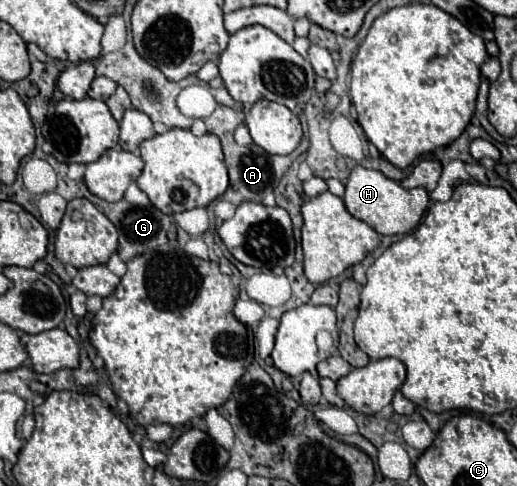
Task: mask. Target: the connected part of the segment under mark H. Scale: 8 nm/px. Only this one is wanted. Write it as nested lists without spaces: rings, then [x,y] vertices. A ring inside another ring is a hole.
[[[356,165],[346,181],[346,193],[344,193],[346,209],[350,211],[350,215],[364,221],[380,235],[412,233],[418,227],[418,223],[428,207],[428,201],[430,201],[430,197],[428,197],[426,189],[422,189],[422,187],[406,189],[398,181],[382,175],[380,171],[366,169],[362,165]]]

